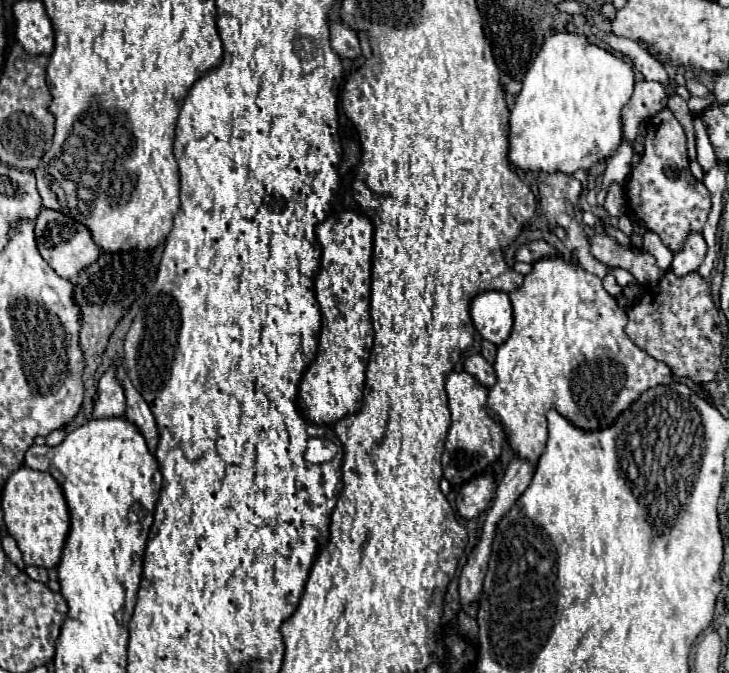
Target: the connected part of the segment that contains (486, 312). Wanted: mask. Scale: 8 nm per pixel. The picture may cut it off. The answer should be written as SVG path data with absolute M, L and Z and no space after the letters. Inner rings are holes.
M484 291L472 299L470 317L476 331L490 343L500 345L512 331L512 305L504 291Z

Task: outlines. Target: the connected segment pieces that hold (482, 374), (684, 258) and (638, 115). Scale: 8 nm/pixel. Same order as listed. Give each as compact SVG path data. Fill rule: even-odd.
M472 355L464 361L464 371L468 371L472 377L476 377L484 387L492 387L496 381L492 365L482 355Z
M690 233L682 245L680 251L674 251L674 261L670 265L670 269L678 275L686 275L690 271L696 271L700 267L700 263L704 261L706 255L706 241L702 233Z
M642 81L634 87L632 99L622 109L622 137L628 143L634 143L638 135L640 121L652 117L658 113L658 109L664 109L668 101L666 89L654 81Z

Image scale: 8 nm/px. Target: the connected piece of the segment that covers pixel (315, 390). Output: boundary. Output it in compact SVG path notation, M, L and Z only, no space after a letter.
M352 211L338 213L316 227L322 247L320 267L314 275L314 291L322 311L322 333L318 355L302 377L298 407L312 425L334 425L362 407L366 365L374 345L370 323L370 267L372 267L372 225L366 215Z

